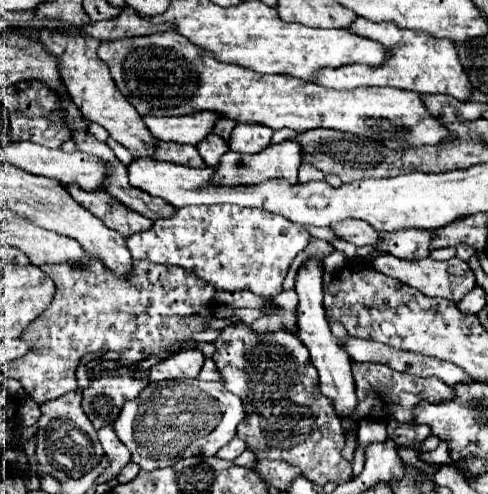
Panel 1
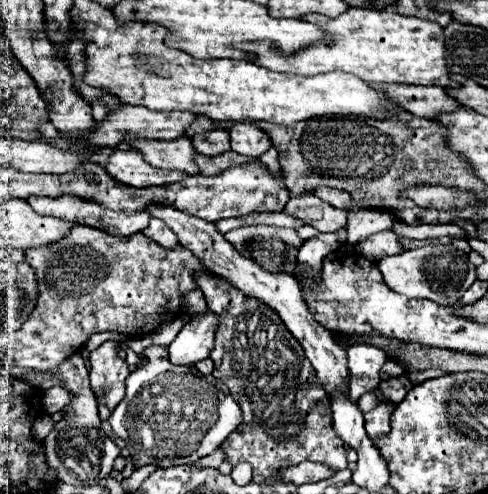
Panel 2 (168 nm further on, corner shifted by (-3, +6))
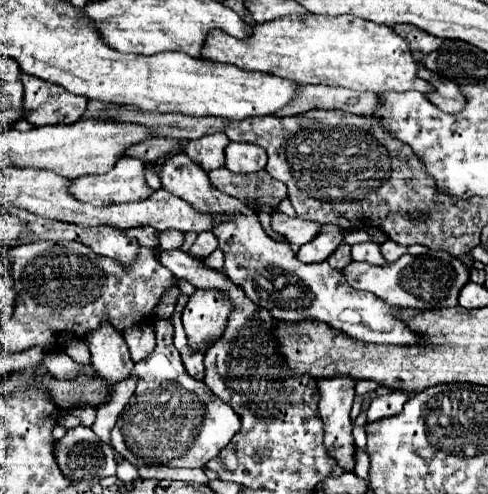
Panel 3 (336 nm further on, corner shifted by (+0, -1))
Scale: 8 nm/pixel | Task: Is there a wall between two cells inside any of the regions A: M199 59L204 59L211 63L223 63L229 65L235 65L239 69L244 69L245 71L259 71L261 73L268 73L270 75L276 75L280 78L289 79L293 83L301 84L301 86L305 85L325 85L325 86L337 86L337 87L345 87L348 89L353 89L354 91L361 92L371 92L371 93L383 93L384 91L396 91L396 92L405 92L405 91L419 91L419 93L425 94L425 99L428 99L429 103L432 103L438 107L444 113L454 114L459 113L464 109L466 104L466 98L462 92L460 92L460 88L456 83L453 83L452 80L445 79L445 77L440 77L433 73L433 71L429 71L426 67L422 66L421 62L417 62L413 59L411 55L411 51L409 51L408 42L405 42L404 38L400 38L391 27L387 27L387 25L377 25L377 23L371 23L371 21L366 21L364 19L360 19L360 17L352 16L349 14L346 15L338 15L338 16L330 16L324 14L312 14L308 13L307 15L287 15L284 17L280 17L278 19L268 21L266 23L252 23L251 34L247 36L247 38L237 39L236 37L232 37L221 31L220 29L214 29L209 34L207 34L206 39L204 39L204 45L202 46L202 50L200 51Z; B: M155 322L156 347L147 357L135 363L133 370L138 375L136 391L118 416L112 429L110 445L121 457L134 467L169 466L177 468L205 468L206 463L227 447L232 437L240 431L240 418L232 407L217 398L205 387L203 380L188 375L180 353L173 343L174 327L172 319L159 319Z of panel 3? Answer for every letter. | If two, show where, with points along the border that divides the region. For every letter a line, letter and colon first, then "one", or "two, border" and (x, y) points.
A: two, border (421, 64), (416, 69), (415, 74), (432, 87), (425, 94)
B: one

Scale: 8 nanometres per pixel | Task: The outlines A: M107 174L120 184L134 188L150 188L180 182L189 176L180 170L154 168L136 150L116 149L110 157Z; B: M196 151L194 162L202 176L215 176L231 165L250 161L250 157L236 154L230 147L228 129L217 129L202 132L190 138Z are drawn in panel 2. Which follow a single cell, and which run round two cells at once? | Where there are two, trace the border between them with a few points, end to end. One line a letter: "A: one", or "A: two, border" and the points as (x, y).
A: one
B: two, border (230, 150), (223, 151), (217, 155), (196, 153)

